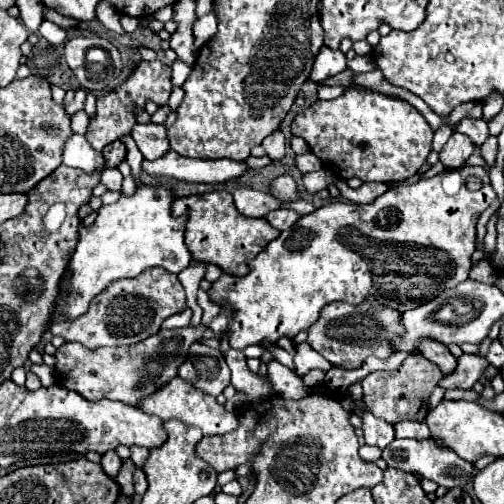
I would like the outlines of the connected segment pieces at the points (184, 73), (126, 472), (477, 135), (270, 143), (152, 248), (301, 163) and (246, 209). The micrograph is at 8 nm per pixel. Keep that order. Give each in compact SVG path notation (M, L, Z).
M175 59L171 69L173 69L173 85L183 85L185 79L189 77L189 73L191 73L191 65L187 65L181 59Z
M130 458L122 464L119 474L115 478L121 493L129 496L134 495L133 475L136 469L137 467Z
M465 117L465 119L461 119L461 121L455 125L455 131L469 135L477 147L489 137L487 123L485 123L483 119L473 119L473 117Z
M273 131L269 137L265 137L265 141L261 145L267 151L269 159L279 161L285 157L285 135L281 131Z
M141 187L133 197L121 197L113 205L103 205L93 225L79 229L77 249L73 251L67 271L61 279L61 289L55 299L55 311L49 325L59 317L81 317L95 295L103 293L113 281L125 277L137 277L147 269L163 267L169 273L183 271L191 253L183 241L185 217L175 219L171 215L173 193L165 187Z
M303 153L303 155L297 155L295 157L295 163L299 167L299 171L305 175L309 171L317 171L319 167L323 167L323 163L313 155L313 153Z
M247 185L237 187L233 191L233 199L235 199L237 211L245 217L265 217L265 213L279 207L279 201L275 197Z

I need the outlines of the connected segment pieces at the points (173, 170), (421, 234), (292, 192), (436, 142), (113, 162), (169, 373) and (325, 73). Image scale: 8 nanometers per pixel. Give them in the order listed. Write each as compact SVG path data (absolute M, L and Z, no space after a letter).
M175 151L155 161L143 161L143 171L151 177L171 177L189 183L223 183L245 171L241 161L229 159L187 159Z
M461 167L461 177L467 181L469 177L481 179L481 189L469 191L467 185L453 197L449 197L441 187L441 175L431 179L421 179L413 185L391 187L375 201L367 205L333 201L309 215L299 217L293 229L281 231L277 239L273 239L267 249L251 261L251 273L245 277L235 277L223 273L211 289L211 301L223 303L227 301L233 307L229 321L229 343L233 349L245 349L247 345L257 345L261 341L275 343L279 337L293 339L301 329L311 327L321 309L333 301L345 301L351 305L359 305L369 297L375 297L379 305L391 307L399 313L415 309L429 299L437 297L445 289L453 289L461 281L469 277L471 271L471 255L475 253L477 239L477 219L479 215L491 207L497 199L489 183L489 173L485 167Z
M281 175L275 181L271 181L271 191L279 201L295 201L297 197L297 185L291 175Z
M443 125L441 129L437 129L437 131L435 131L435 137L433 137L433 149L435 149L435 151L441 151L443 145L447 143L447 139L449 139L451 135L453 135L453 131L451 131L449 125Z
M113 141L109 145L105 145L103 149L103 159L105 159L105 167L117 167L121 161L125 161L125 145L121 141Z
M203 323L197 327L189 325L181 329L163 329L153 337L127 347L87 349L81 343L63 343L55 353L55 383L65 389L77 391L89 401L111 399L127 405L137 405L143 395L153 393L153 389L159 389L177 375L177 365L181 365L181 361L185 359L191 343L203 337L205 329L207 325Z
M323 47L319 51L319 55L315 57L315 63L313 63L313 71L309 75L309 79L313 79L315 83L321 83L341 71L347 69L347 57L343 51L333 51L333 49L327 49Z

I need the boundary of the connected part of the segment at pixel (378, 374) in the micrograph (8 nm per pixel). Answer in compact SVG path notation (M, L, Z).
M423 355L407 357L399 369L395 371L373 371L363 379L363 401L369 407L369 411L395 425L399 421L423 421L427 415L429 395L435 389L435 385L441 381L443 373Z

